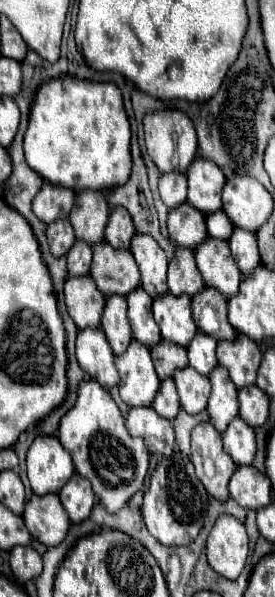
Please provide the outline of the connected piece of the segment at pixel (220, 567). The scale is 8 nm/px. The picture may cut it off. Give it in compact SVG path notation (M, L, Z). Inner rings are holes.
M221 516L207 538L207 562L223 578L235 580L247 560L247 532L233 516Z

